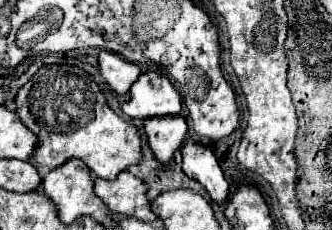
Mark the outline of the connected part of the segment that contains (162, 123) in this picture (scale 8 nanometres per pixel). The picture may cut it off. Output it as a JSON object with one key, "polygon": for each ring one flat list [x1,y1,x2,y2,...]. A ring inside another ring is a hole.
{"polygon":[[158,115,144,121,144,131,154,155,160,161,170,161,186,141,188,125,182,115]]}

